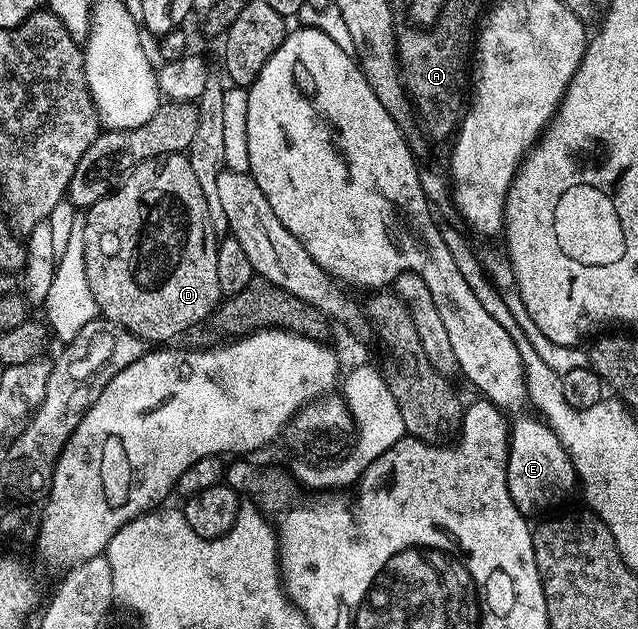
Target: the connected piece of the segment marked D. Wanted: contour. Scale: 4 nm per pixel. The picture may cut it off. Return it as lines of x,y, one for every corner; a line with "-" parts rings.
186,153
166,154
163,158
150,158
132,168
131,173
115,187
111,193
106,194
97,204
86,207
85,210
85,234
84,234
84,262
85,279
89,282
89,289
96,301
98,313
108,322
115,322
121,328
128,330
142,338
147,344
167,344
170,338
186,332
190,326
203,322
214,315
220,301
217,280
217,252
219,243
215,230
216,223
209,220
209,204
205,204
205,192
201,192
201,183
193,173
193,164
189,164

